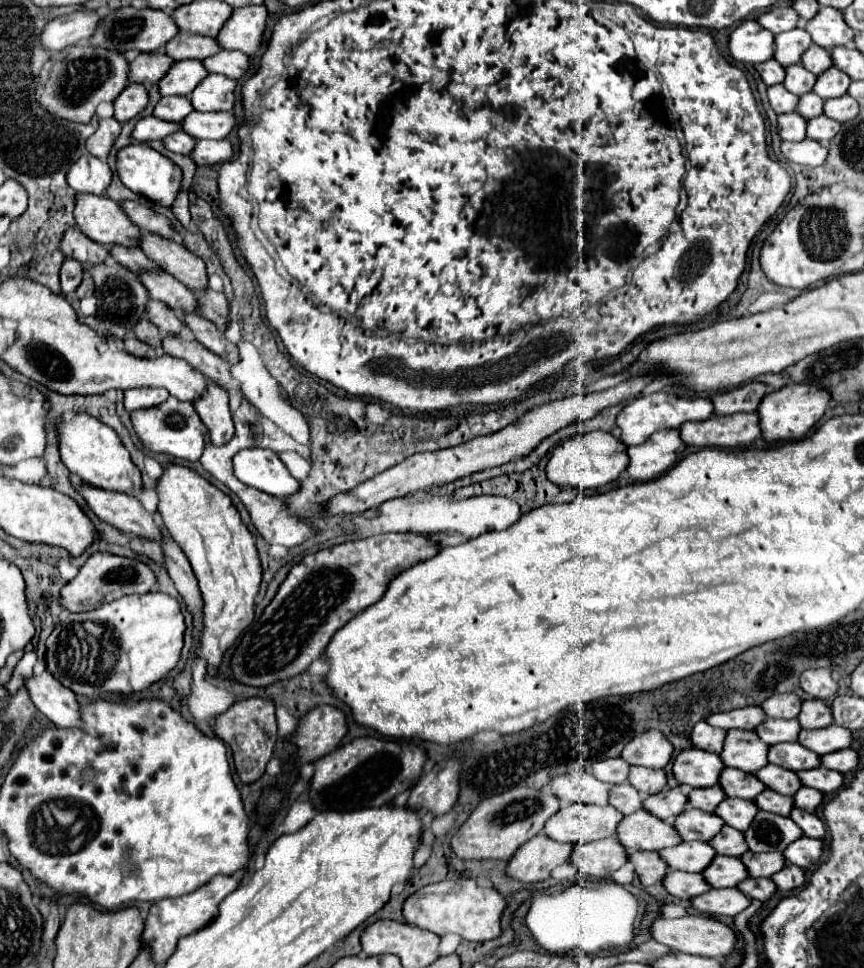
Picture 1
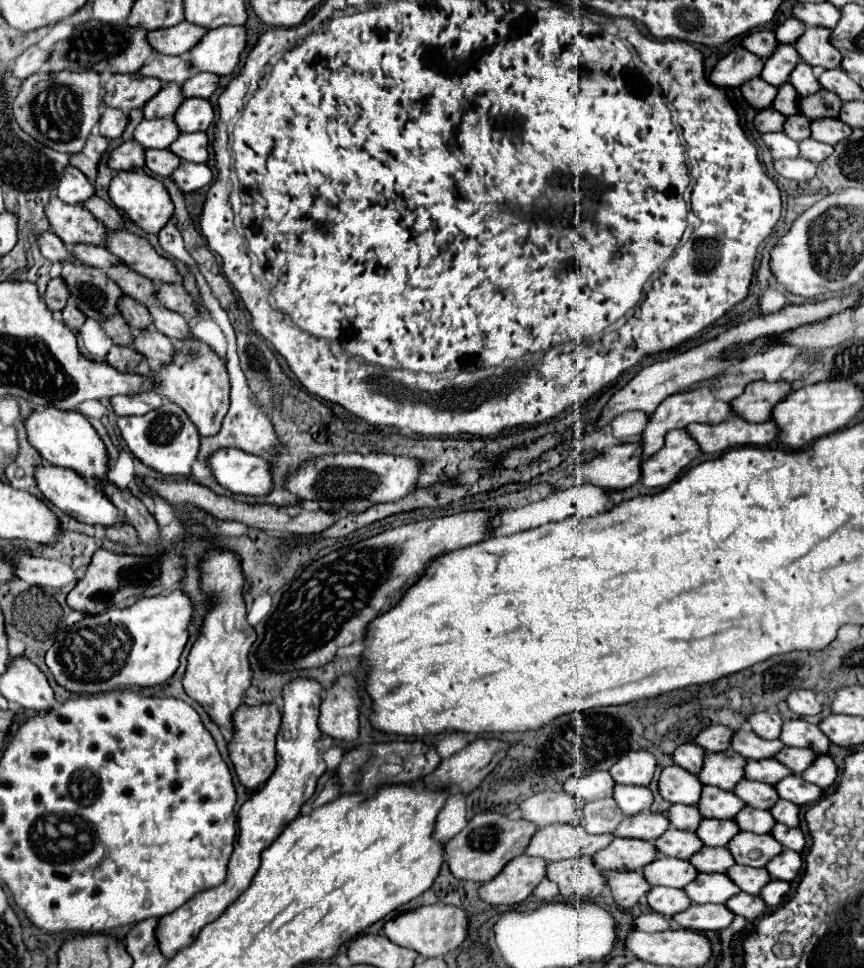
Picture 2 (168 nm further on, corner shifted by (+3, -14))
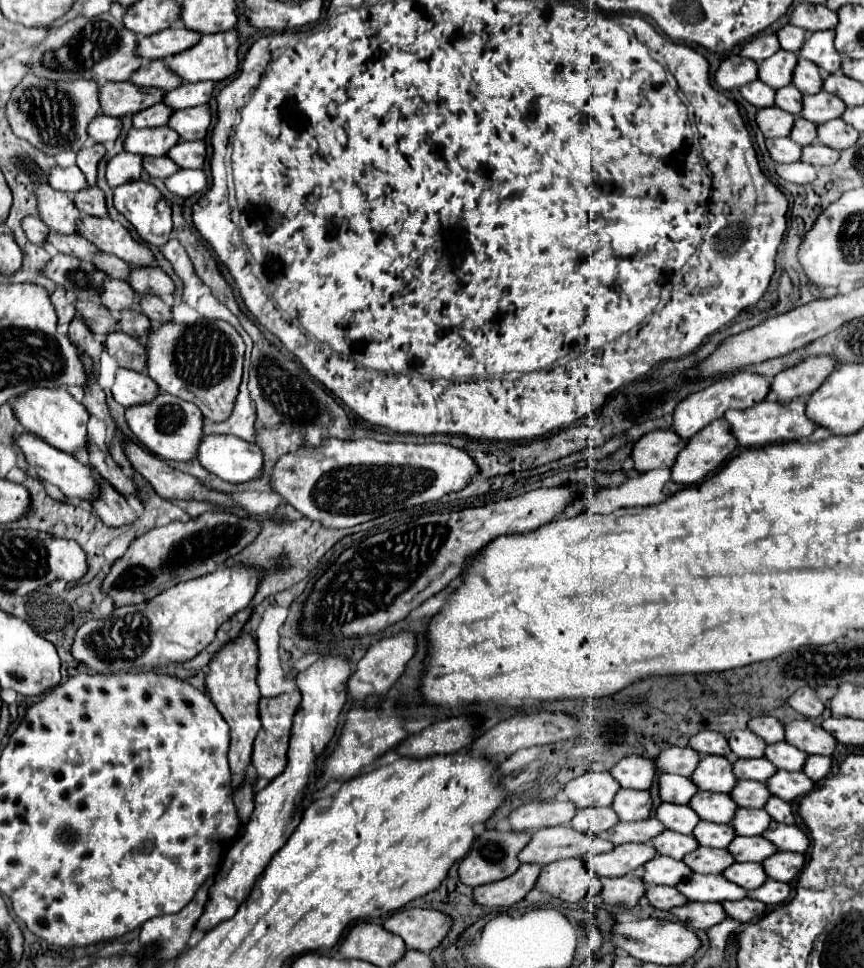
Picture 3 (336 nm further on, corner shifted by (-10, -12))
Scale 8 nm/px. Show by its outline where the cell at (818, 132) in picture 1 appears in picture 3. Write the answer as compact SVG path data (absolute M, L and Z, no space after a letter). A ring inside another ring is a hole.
M815 143L815 145L803 147L803 157L801 157L801 161L819 167L819 165L831 165L831 163L835 163L837 157L839 157L839 151L829 149L827 145Z

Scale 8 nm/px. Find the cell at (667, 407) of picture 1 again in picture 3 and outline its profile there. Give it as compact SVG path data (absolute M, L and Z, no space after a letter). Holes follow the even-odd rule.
M739 371L739 373L733 373L729 377L723 377L719 381L715 381L713 385L689 395L687 399L683 399L677 409L673 411L673 431L683 437L683 439L689 439L693 437L701 427L705 427L707 423L715 421L715 419L721 419L723 413L727 409L749 409L757 403L761 403L769 391L769 383L771 379L763 377L763 375L757 375L757 373L749 373L749 371Z

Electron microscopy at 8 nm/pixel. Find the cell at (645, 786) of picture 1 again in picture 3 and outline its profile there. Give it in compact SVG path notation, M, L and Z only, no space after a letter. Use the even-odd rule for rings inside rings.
M619 789L611 807L617 811L621 821L641 821L651 815L651 793L635 789Z

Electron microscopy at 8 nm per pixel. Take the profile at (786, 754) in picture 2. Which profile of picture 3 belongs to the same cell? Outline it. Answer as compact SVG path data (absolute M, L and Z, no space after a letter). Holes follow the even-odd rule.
M787 741L769 745L765 749L765 759L769 759L777 769L783 771L803 771L807 757L809 757L807 753L801 753L797 747L789 745Z

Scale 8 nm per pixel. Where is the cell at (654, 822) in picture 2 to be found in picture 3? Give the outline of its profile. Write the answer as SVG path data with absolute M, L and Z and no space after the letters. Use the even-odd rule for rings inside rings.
M649 817L643 821L623 821L609 829L609 833L601 833L599 837L613 841L615 845L621 843L651 843L653 837L665 831L665 825L657 821L657 817Z

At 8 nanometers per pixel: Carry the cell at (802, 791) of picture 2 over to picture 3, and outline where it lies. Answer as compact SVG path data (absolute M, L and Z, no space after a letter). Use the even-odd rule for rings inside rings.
M777 771L769 781L767 787L773 795L781 797L783 801L795 801L805 797L805 793L811 793L815 783L809 781L805 773L789 773L789 771Z

